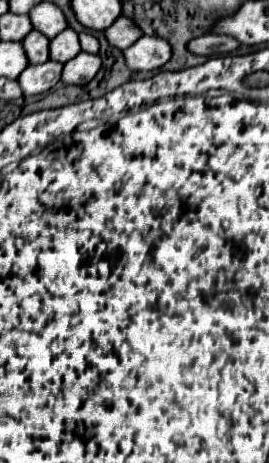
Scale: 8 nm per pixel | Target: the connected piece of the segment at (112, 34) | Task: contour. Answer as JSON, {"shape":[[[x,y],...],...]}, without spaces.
{"shape":[[[119,17],[115,21],[115,25],[111,25],[111,29],[107,29],[105,33],[107,33],[107,39],[111,41],[111,45],[115,45],[117,49],[127,49],[139,37],[143,37],[143,31],[139,29],[139,25],[129,17]]]}

